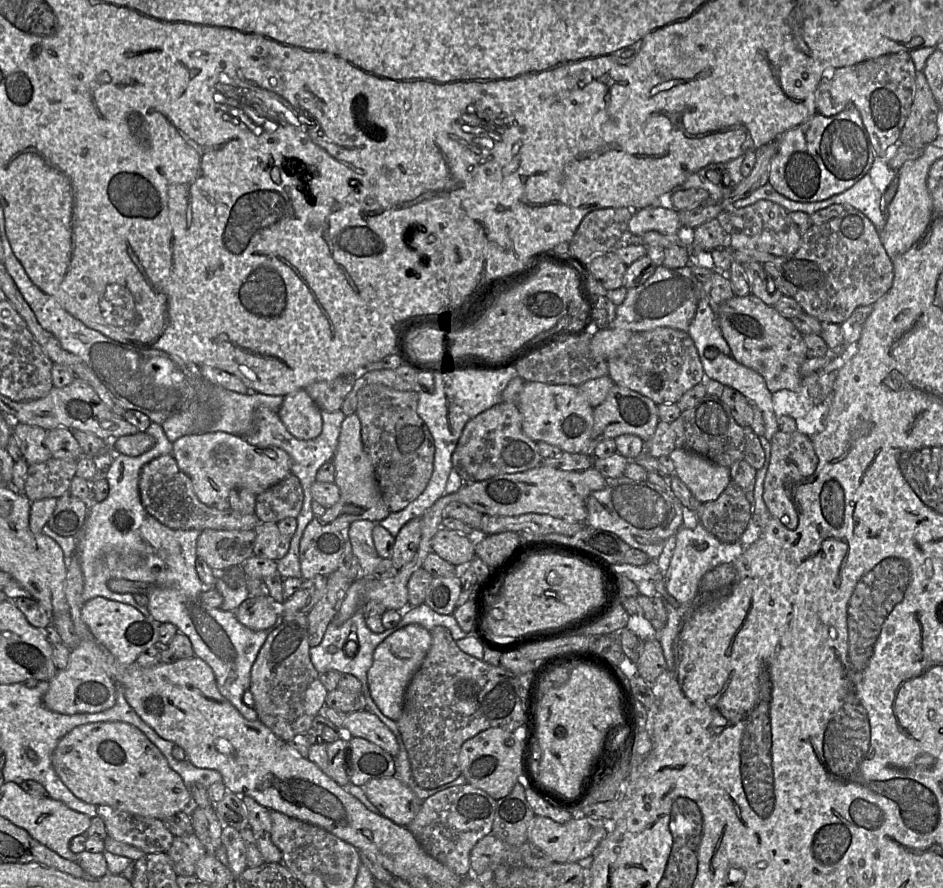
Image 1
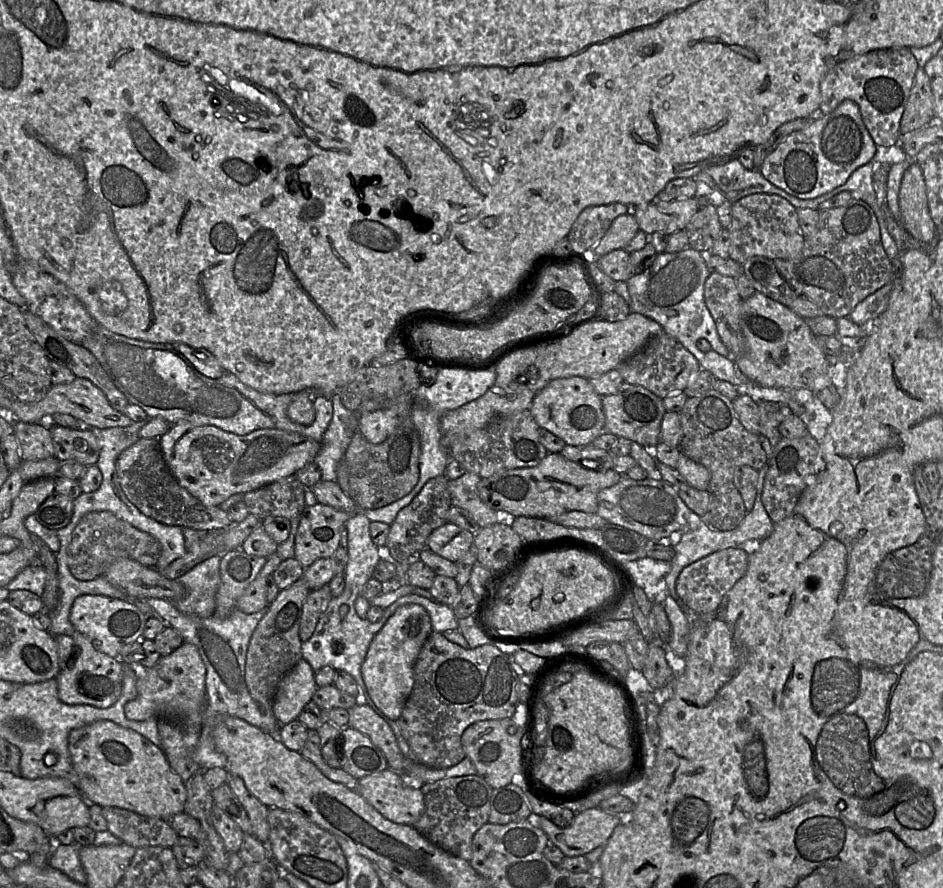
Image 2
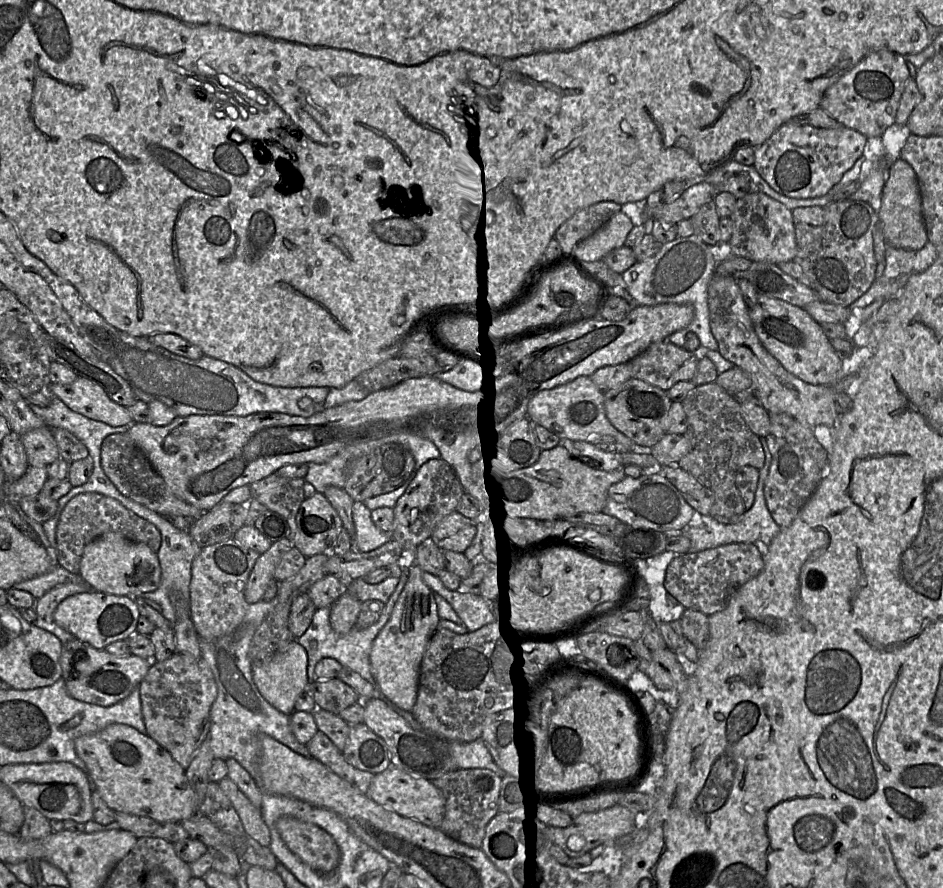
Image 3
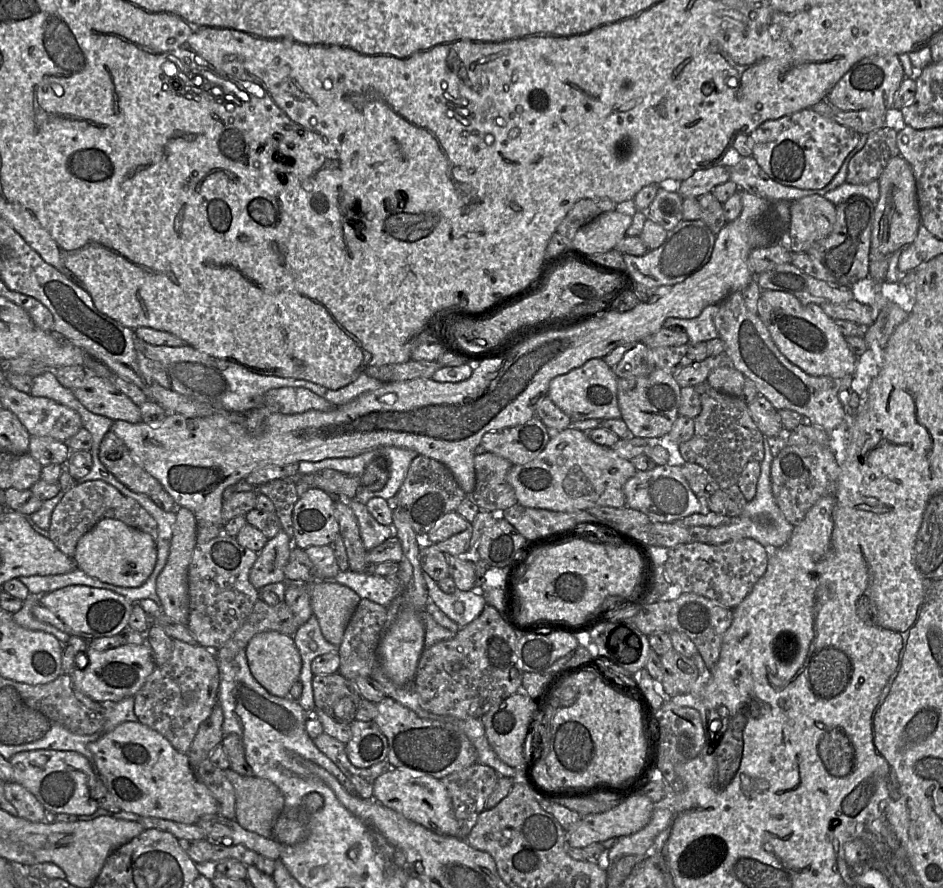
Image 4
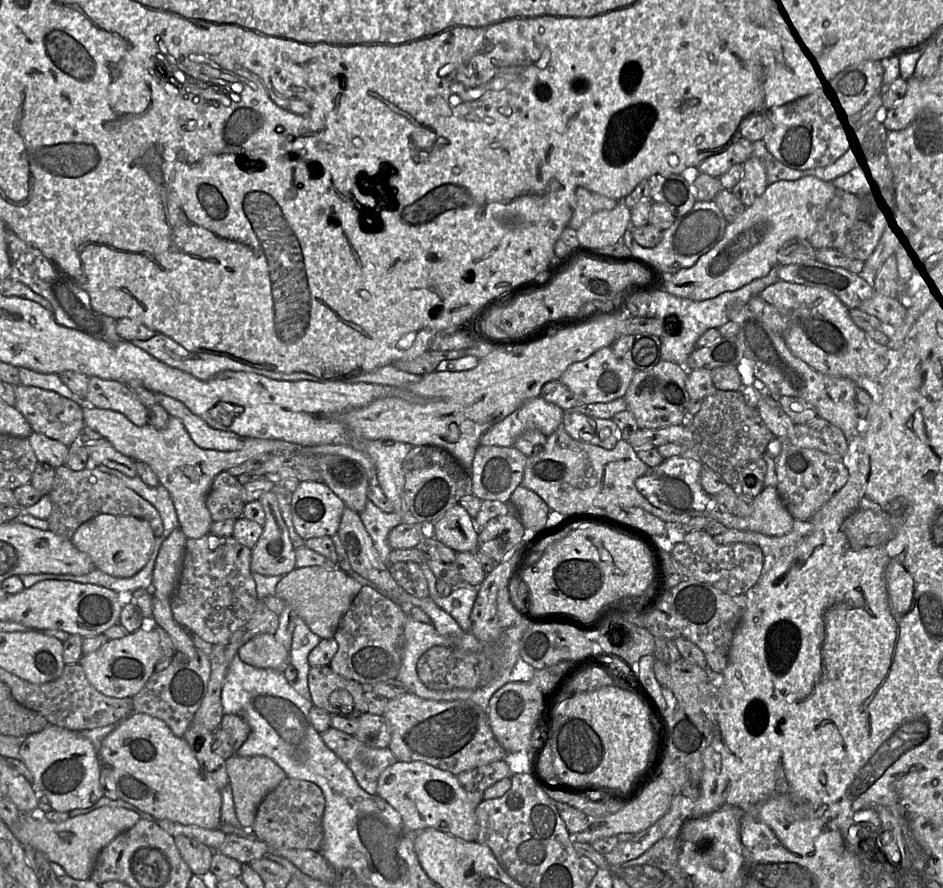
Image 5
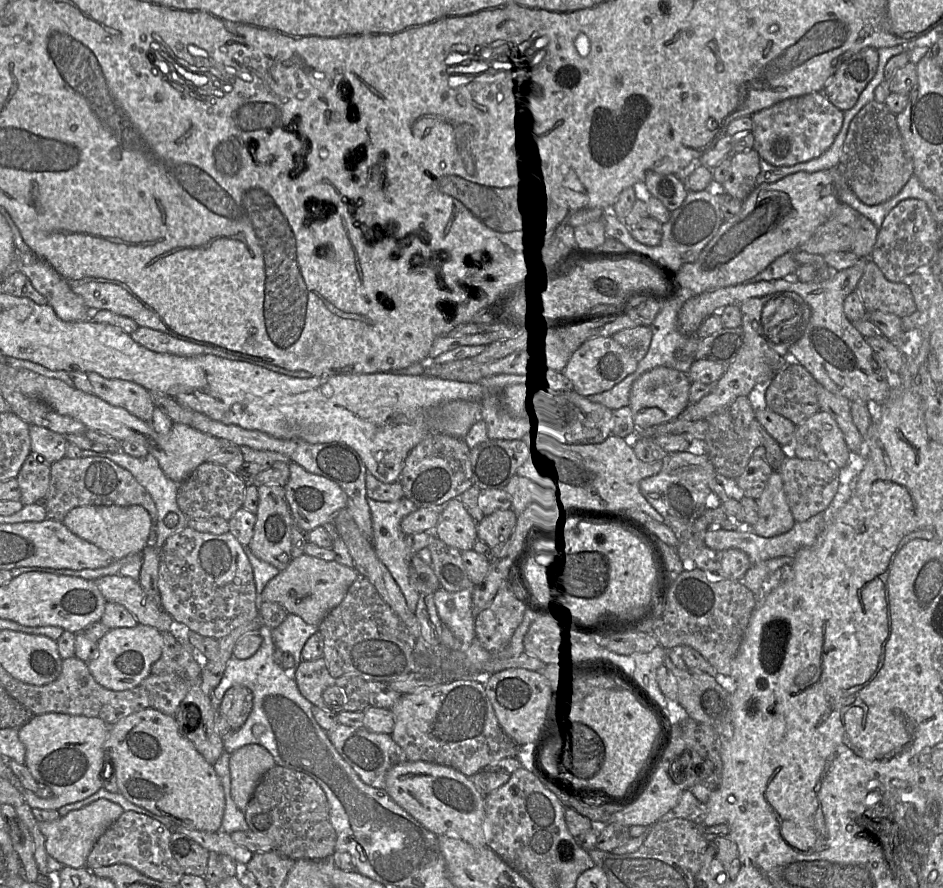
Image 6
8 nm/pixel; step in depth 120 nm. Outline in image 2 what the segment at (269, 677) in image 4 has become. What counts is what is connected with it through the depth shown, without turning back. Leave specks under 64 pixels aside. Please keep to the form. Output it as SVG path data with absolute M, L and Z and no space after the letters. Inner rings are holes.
M302 658L279 681L273 702L273 713L280 725L297 719L305 705L312 700L318 687L314 675L315 671Z

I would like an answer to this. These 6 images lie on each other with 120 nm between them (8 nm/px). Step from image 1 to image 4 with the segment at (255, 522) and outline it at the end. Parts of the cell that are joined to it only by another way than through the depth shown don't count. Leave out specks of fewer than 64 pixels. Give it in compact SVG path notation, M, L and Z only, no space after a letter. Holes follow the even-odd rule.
M109 431L102 439L98 456L100 462L118 481L136 493L151 496L164 489L113 432Z

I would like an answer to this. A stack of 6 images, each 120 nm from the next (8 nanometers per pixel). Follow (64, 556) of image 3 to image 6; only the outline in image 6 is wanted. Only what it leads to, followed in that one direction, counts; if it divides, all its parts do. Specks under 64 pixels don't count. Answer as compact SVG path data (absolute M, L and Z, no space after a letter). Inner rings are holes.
M100 456L67 457L51 465L50 484L44 500L47 518L62 522L66 514L82 506L133 506L143 507L152 523L157 522L157 508L148 491L126 469Z

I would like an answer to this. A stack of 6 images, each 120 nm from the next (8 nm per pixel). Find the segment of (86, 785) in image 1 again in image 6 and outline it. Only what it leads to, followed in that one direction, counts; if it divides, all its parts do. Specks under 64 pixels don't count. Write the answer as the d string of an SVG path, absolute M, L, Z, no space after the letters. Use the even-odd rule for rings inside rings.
M148 708L110 726L105 753L112 761L119 792L129 802L176 825L212 833L219 830L225 809L222 784L214 766L179 733L175 717Z

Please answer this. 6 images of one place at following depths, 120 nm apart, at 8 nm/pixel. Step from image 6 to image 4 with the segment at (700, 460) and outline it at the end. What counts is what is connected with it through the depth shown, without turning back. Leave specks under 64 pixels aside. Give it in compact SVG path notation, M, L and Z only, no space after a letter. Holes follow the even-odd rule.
M656 465L652 470L638 471L623 486L625 506L646 514L651 522L673 523L700 513L700 498L691 490L681 467Z

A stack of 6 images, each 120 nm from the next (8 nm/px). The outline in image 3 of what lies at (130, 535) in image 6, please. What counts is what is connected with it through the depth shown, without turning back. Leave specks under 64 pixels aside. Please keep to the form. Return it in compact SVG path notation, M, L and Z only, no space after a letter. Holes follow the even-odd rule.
M116 532L105 533L85 546L79 574L94 590L115 596L152 592L161 582L157 554L147 545L131 541Z

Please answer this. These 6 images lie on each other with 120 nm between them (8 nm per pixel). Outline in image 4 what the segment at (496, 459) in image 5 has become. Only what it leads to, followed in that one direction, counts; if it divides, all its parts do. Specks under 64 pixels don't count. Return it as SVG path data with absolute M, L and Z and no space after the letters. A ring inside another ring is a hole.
M491 452L475 455L476 484L469 496L480 510L500 514L517 503L515 491L507 482L512 466L509 460Z

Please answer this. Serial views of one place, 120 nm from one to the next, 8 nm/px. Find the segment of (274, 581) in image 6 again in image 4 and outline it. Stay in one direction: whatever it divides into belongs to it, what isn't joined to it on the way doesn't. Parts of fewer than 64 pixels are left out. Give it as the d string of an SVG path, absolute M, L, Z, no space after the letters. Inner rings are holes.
M334 580L310 584L310 604L325 640L339 646L345 629L360 602L352 589Z

